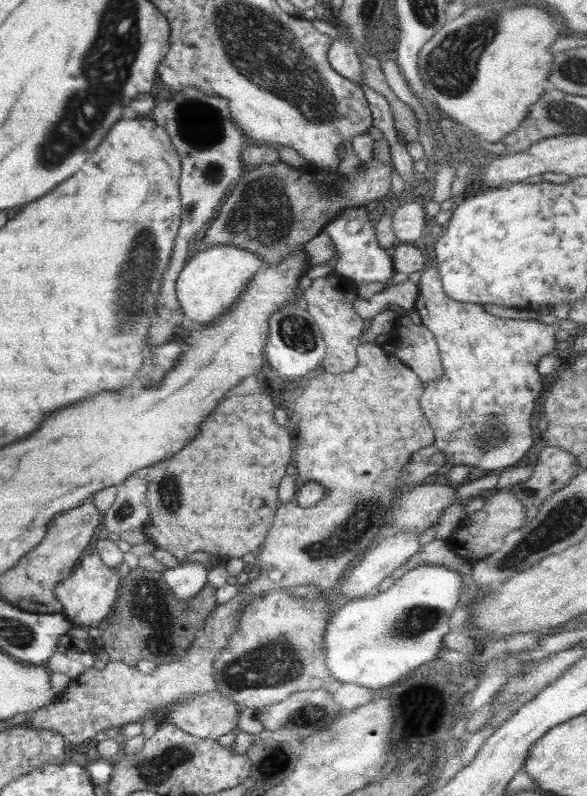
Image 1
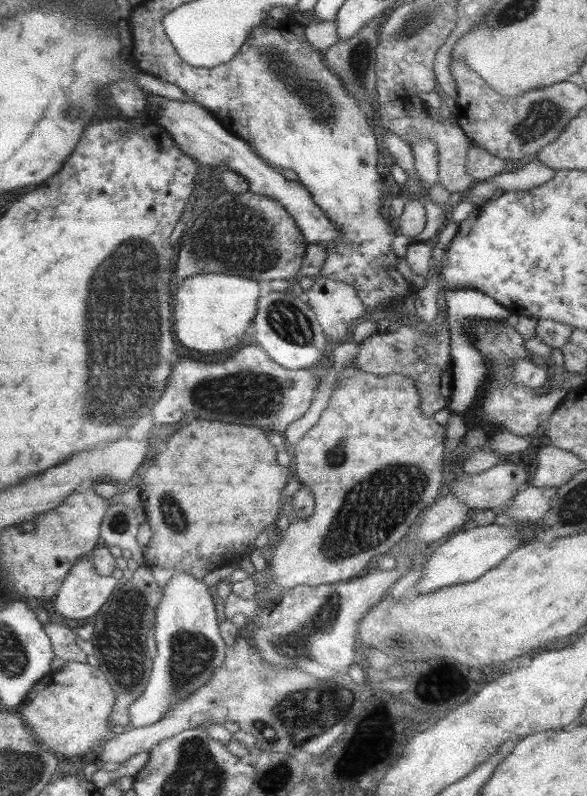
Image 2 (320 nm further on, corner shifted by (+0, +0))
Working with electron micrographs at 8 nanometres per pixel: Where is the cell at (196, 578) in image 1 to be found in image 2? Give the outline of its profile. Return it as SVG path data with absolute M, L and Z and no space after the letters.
M179 572L172 575L170 582L161 589L163 597L157 607L155 619L155 634L157 644L157 654L153 659L153 667L150 678L143 695L139 696L129 707L130 726L142 727L150 726L162 720L169 708L188 698L193 692L202 688L214 671L222 668L225 661L225 648L218 629L219 621L215 612L214 592L211 591L200 578L194 578L187 572Z

